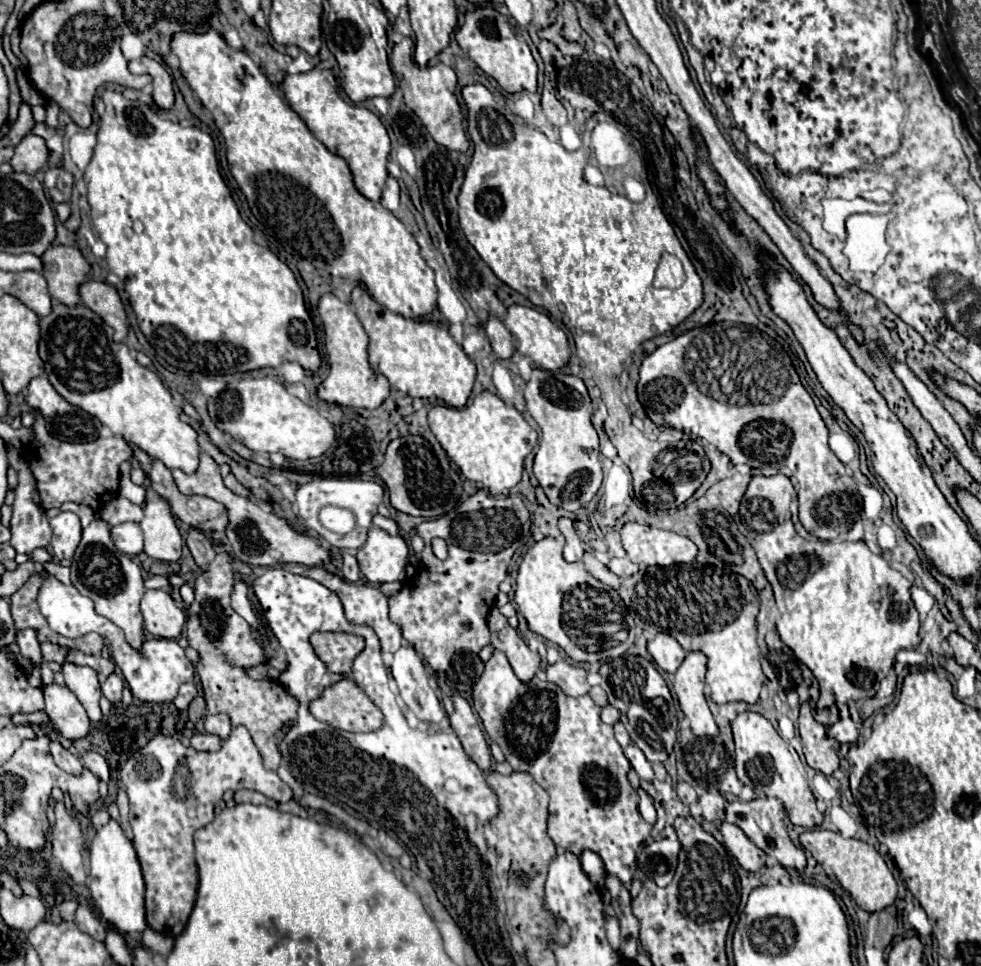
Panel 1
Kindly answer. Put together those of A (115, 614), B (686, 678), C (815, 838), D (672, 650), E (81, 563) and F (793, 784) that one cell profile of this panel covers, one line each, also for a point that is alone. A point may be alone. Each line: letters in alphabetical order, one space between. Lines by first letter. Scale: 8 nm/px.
A E
B
C
D
F

